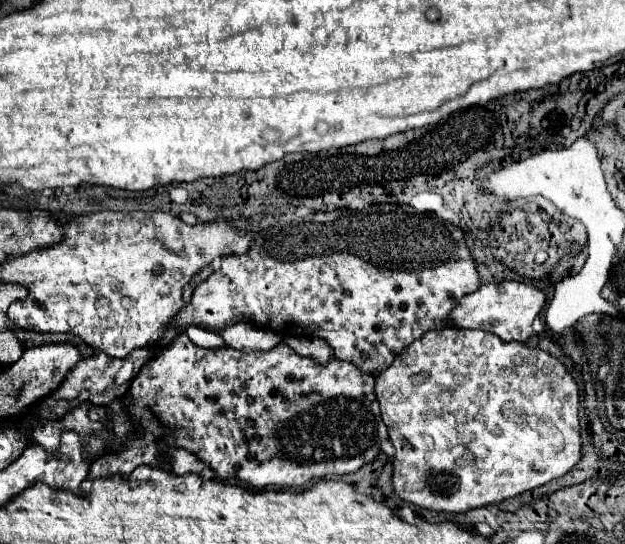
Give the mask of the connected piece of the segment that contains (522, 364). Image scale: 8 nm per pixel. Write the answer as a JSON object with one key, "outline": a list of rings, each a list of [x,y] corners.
{"outline":[[[433,329],[425,333],[421,339],[413,341],[399,357],[393,361],[391,367],[381,371],[375,379],[375,393],[377,401],[381,405],[381,415],[385,425],[389,427],[389,441],[395,447],[395,457],[393,457],[393,487],[395,493],[405,499],[415,503],[417,507],[433,509],[433,511],[455,511],[463,513],[469,509],[477,507],[487,507],[491,503],[501,503],[509,497],[515,497],[523,491],[537,489],[553,479],[559,479],[567,475],[583,457],[581,449],[581,425],[579,425],[579,385],[569,373],[569,369],[551,353],[541,351],[541,349],[531,349],[525,343],[517,341],[503,341],[495,337],[493,333],[485,333],[479,329]]]}

